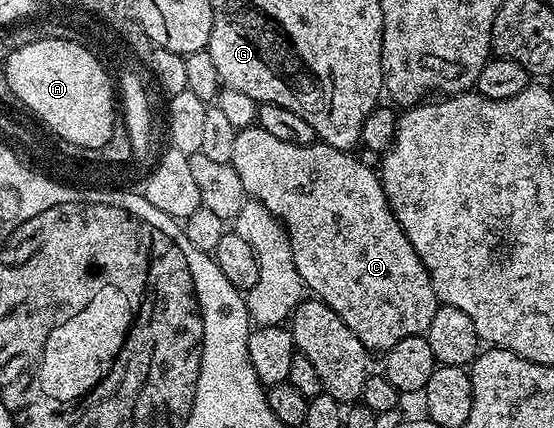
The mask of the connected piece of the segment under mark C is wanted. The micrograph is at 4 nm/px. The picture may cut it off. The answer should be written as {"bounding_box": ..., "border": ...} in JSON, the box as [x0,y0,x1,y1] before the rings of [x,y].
{"bounding_box":[231,125,438,353],"border":[[[253,125],[237,130],[234,137],[234,153],[231,164],[238,173],[238,177],[242,177],[245,196],[251,197],[255,202],[264,205],[266,209],[270,209],[270,213],[275,215],[283,223],[284,228],[288,230],[290,245],[294,253],[294,265],[302,277],[305,288],[315,298],[322,300],[326,305],[330,305],[330,309],[334,309],[334,313],[338,313],[338,317],[342,317],[342,321],[346,321],[350,333],[354,333],[354,337],[358,337],[358,341],[362,341],[362,345],[369,353],[376,353],[376,351],[387,353],[405,337],[427,333],[430,329],[430,321],[434,321],[438,300],[432,279],[428,276],[426,265],[422,265],[418,253],[414,253],[414,245],[410,245],[402,225],[397,221],[396,214],[392,212],[392,207],[388,204],[388,198],[384,192],[384,185],[380,182],[379,174],[373,168],[371,171],[362,160],[355,159],[354,156],[355,154],[339,151],[319,141],[310,145],[290,145],[287,141],[282,141],[279,137],[273,137],[270,133],[266,133],[266,129]]]}

